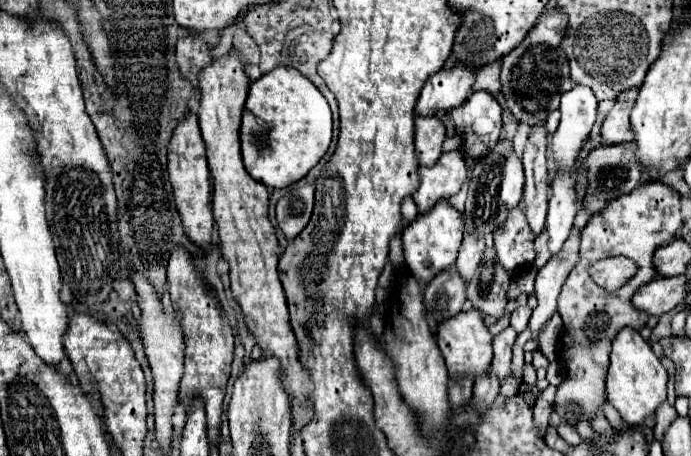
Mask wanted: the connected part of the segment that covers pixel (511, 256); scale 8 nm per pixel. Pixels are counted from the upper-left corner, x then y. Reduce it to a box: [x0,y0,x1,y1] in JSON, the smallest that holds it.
[494,205,536,273]

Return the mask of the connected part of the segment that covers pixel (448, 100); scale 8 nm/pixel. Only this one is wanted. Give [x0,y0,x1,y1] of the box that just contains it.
[416,65,476,115]

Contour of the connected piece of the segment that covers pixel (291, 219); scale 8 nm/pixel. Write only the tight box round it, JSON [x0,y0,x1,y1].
[276,187,314,239]

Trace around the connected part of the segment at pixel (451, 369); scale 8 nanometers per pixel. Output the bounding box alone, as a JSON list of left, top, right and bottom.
[436,309,492,375]

